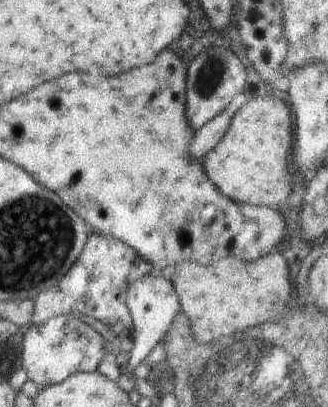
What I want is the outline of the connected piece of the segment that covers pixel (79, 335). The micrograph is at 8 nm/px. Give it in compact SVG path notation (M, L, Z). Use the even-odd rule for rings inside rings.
M70 314L52 317L42 324L30 324L30 326L21 331L20 338L22 338L21 368L26 370L28 378L36 384L38 389L60 384L64 382L66 377L76 371L84 371L86 373L96 371L106 352L104 350L104 338L102 338L101 334Z

